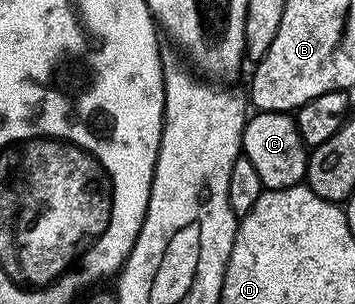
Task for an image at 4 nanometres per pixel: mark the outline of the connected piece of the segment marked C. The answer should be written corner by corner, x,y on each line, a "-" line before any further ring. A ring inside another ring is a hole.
260,110
251,113
242,133
242,154
252,160
252,165
267,190
283,190
289,186
297,186
306,177
308,147
302,141
293,113
281,110

